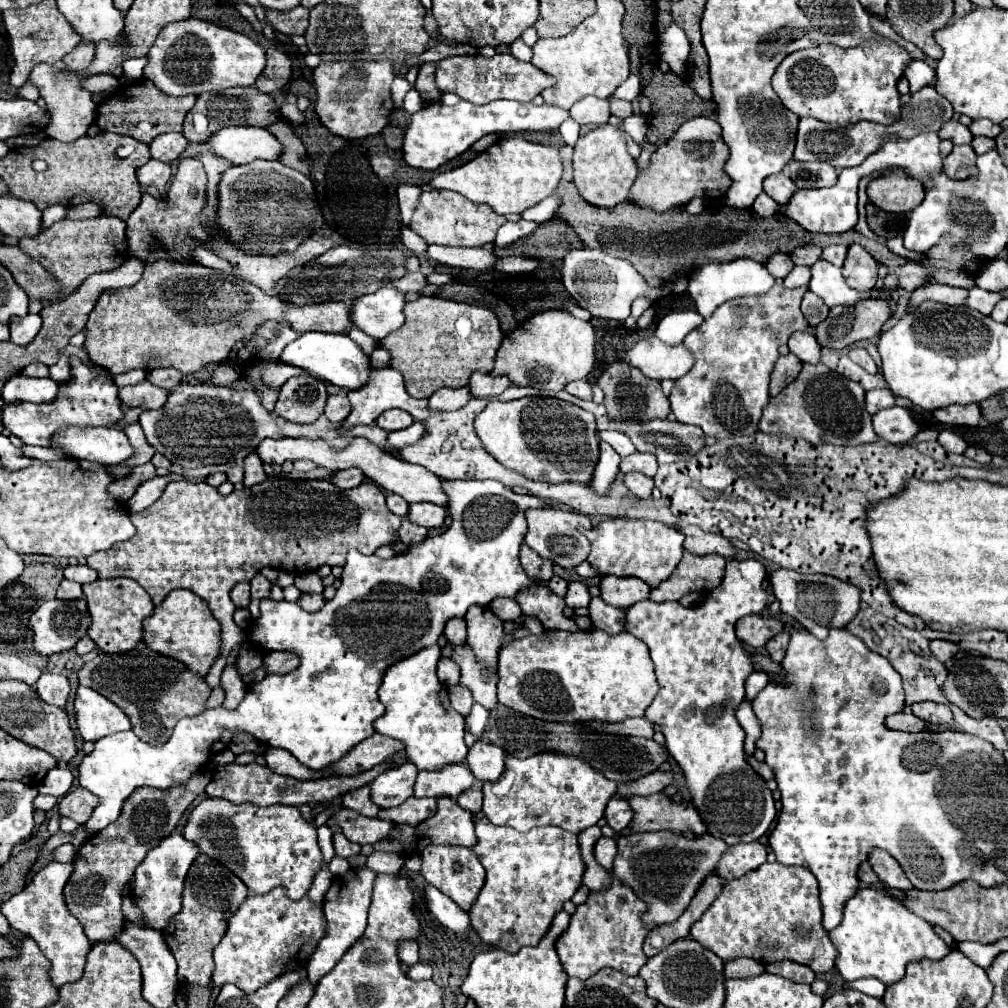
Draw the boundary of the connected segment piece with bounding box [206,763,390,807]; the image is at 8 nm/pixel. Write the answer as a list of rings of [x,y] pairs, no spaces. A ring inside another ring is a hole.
[[[248,763],[248,765],[226,765],[222,769],[218,769],[212,777],[212,781],[206,787],[206,795],[208,797],[222,797],[228,799],[232,803],[244,803],[244,801],[252,801],[256,805],[304,805],[304,803],[324,803],[330,801],[338,795],[344,795],[352,789],[358,789],[362,785],[368,785],[378,773],[386,771],[390,765],[376,765],[374,769],[360,773],[356,777],[324,777],[324,779],[316,779],[316,781],[298,781],[294,777],[282,777],[278,773],[274,773],[270,767],[266,765],[258,765],[258,763]]]

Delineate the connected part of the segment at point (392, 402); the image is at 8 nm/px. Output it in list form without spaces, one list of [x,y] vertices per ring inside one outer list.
[[[392,367],[374,370],[366,385],[362,385],[356,391],[349,391],[347,395],[351,403],[351,411],[348,419],[344,419],[340,423],[340,427],[346,429],[346,431],[352,429],[352,427],[356,427],[356,425],[372,425],[386,409],[394,409],[394,407],[408,411],[416,421],[424,421],[430,415],[430,409],[426,407],[426,399],[418,401],[418,399],[410,397],[406,393],[406,389],[404,389],[402,374],[398,370],[392,369]]]

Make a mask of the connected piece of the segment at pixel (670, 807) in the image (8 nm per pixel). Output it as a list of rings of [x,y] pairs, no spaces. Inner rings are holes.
[[[664,793],[648,795],[648,797],[632,797],[628,799],[634,809],[634,819],[630,829],[636,833],[644,831],[674,831],[684,833],[690,831],[696,837],[706,833],[706,827],[692,805],[676,805]]]

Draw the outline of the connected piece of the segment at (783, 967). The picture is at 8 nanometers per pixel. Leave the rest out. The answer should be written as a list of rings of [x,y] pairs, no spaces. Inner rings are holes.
[[[796,961],[768,963],[768,965],[766,965],[766,971],[768,971],[768,973],[782,975],[782,977],[792,979],[792,981],[800,981],[800,983],[812,983],[814,977],[816,977],[812,969],[808,969],[806,965],[800,965],[800,963],[796,963]]]

